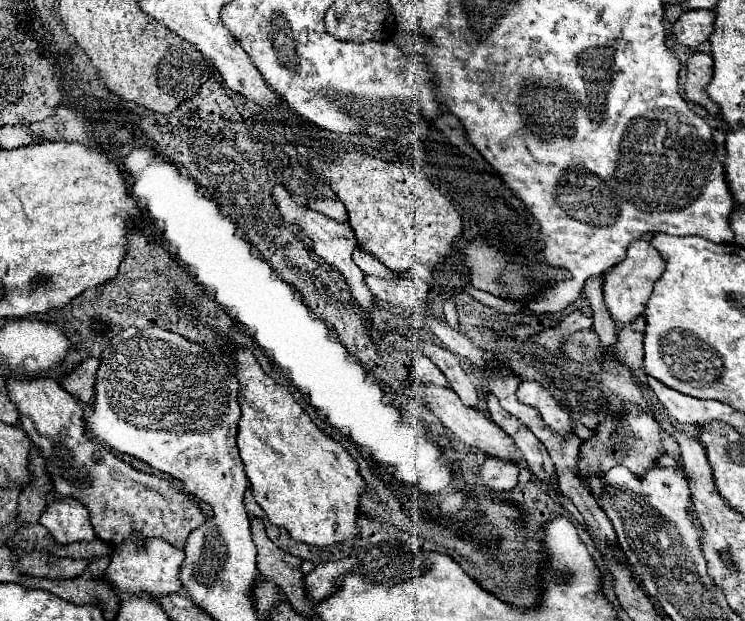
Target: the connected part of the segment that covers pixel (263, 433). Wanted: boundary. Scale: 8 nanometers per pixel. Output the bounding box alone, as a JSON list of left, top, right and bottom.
[231,348,365,546]

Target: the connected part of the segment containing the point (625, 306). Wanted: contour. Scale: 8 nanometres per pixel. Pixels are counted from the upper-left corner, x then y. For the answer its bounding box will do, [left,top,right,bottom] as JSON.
[603,240,665,328]

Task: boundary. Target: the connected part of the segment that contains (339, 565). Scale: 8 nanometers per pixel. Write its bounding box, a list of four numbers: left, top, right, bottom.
[305,558,361,602]

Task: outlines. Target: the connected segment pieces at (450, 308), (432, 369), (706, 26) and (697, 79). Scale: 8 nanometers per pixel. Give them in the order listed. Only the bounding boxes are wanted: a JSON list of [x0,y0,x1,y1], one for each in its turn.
[[443,300,459,330],[409,356,447,386],[673,10,713,48],[685,52,717,114]]

